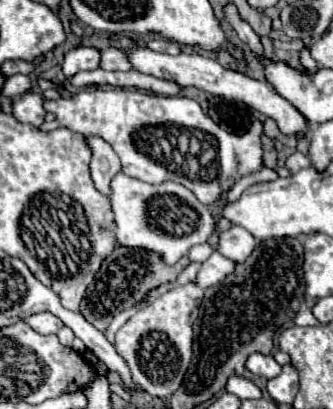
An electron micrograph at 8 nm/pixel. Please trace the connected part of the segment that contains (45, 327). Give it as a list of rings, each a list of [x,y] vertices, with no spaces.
[[[36,313],[30,319],[26,319],[26,323],[30,323],[30,327],[42,335],[50,335],[50,333],[58,333],[64,325],[62,321],[58,321],[58,317],[54,317],[52,313]]]

